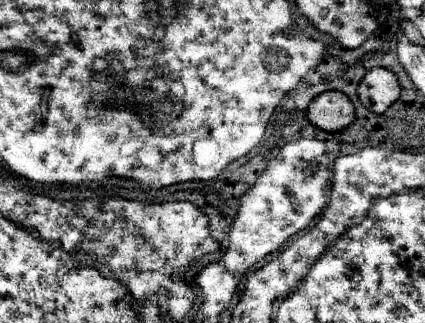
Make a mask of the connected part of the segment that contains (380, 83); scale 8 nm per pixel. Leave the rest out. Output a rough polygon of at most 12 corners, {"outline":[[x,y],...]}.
{"outline":[[372,68],[358,86],[360,102],[374,114],[400,96],[386,68]]}

